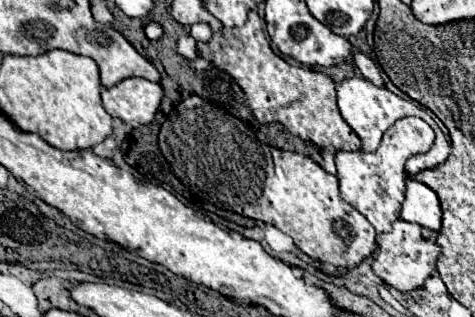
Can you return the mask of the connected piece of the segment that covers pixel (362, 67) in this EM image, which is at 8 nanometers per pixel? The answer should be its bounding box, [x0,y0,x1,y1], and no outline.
[353,52,385,86]

